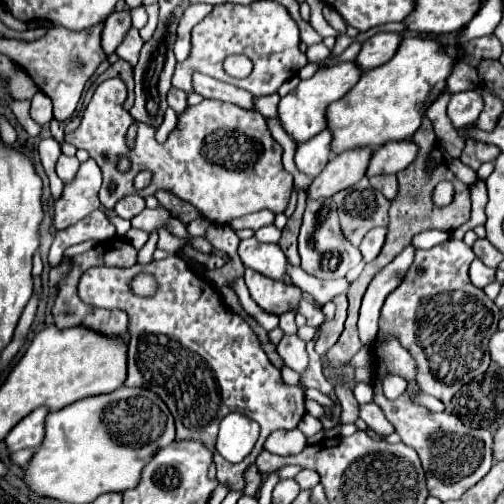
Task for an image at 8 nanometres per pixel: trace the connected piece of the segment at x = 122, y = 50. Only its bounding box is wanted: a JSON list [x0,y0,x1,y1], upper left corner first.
[115,31,141,65]

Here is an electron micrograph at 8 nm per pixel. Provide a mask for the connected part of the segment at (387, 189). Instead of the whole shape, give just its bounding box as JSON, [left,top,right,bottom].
[369,175,399,201]

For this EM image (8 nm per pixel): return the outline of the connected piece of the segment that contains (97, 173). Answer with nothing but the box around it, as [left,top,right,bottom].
[55,159,101,229]

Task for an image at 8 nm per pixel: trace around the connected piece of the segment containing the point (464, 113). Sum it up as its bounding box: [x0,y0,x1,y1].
[447,91,483,129]

